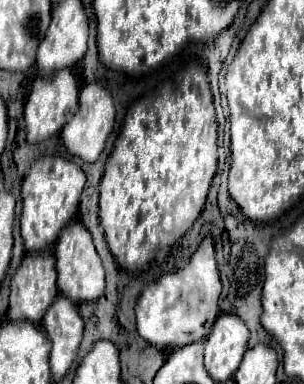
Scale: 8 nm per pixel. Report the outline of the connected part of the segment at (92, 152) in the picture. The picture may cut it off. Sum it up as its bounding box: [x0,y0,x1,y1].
[61,84,115,162]

